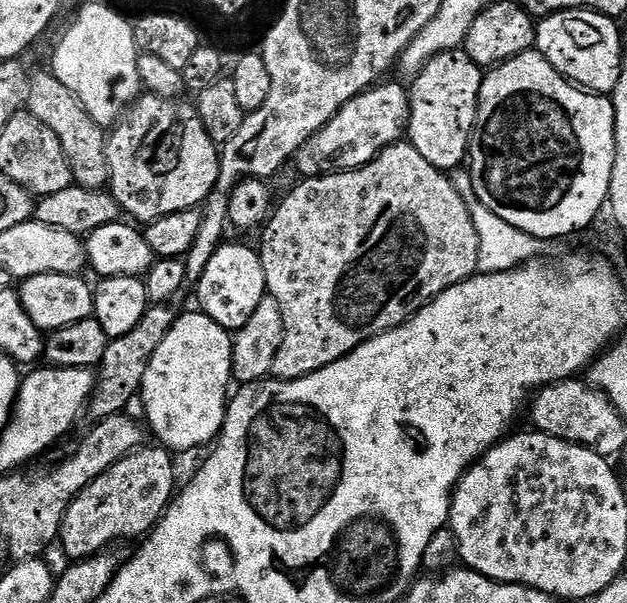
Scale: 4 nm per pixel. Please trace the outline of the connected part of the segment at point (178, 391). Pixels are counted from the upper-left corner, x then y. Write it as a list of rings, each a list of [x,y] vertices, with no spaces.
[[[195,311],[175,316],[164,343],[156,347],[146,365],[140,394],[140,402],[146,408],[145,424],[167,450],[209,446],[221,434],[232,386],[233,350],[231,334],[206,313]]]

